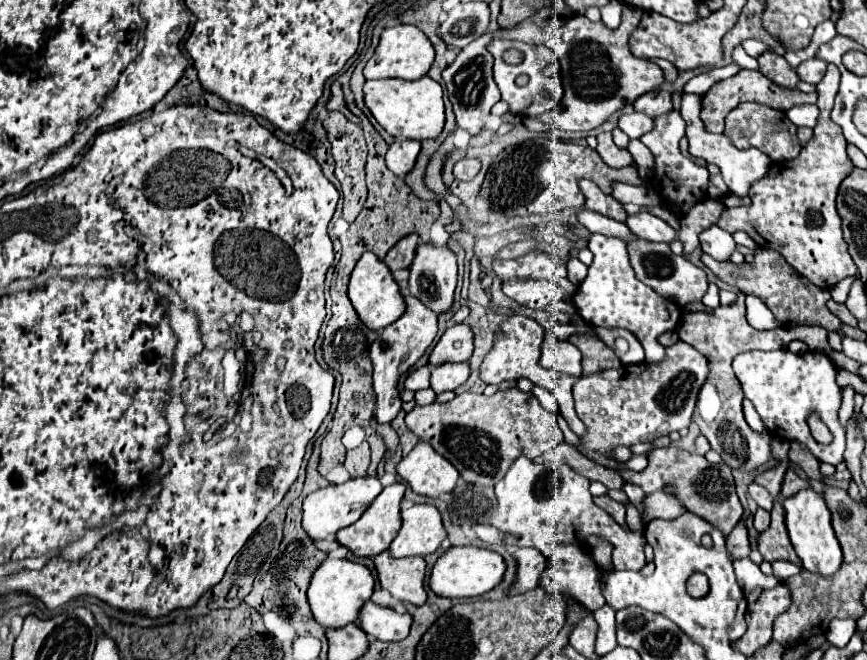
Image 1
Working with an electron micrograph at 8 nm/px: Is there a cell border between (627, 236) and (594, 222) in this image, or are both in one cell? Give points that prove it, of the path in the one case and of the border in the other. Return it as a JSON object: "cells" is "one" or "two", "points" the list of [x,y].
{"cells":"one","points":[[611,228]]}

